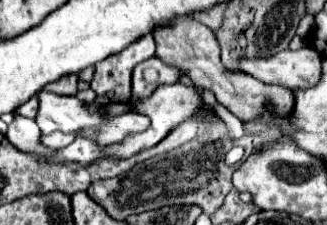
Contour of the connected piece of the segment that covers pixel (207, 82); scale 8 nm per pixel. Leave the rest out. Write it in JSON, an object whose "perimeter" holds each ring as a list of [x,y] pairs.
{"perimeter":[[[193,17],[177,19],[173,27],[159,27],[153,31],[155,43],[157,43],[157,55],[165,59],[165,63],[177,65],[187,71],[187,75],[193,79],[195,85],[211,89],[221,105],[225,105],[233,115],[237,115],[241,121],[248,121],[259,117],[265,111],[265,105],[273,105],[277,118],[288,117],[294,106],[294,95],[279,85],[265,85],[259,79],[243,77],[229,73],[219,57],[219,43],[215,33],[207,27],[197,23]]]}

